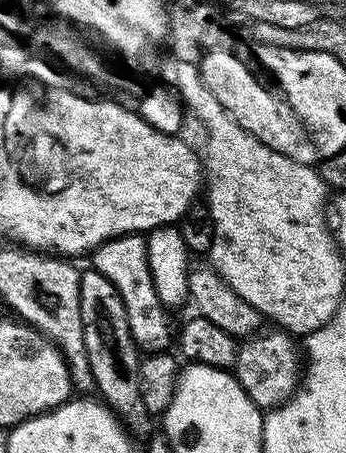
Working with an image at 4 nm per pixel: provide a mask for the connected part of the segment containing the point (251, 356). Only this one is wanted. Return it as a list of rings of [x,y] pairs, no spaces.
[[[271,330],[275,332],[260,331],[252,334],[238,345],[238,352],[235,358],[233,375],[239,384],[249,394],[249,398],[260,410],[270,410],[280,403],[296,387],[297,373],[301,368],[301,352],[296,341],[288,333],[282,330]]]

